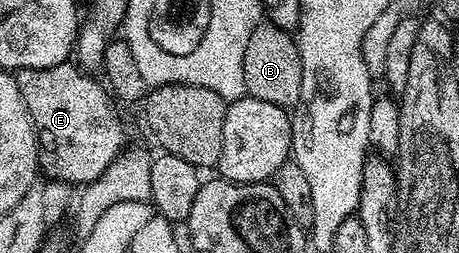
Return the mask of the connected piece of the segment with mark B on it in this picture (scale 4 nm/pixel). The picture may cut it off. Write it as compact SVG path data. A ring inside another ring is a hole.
M260 22L245 46L245 86L247 95L273 102L273 106L294 109L301 94L301 54L296 37L288 29Z

